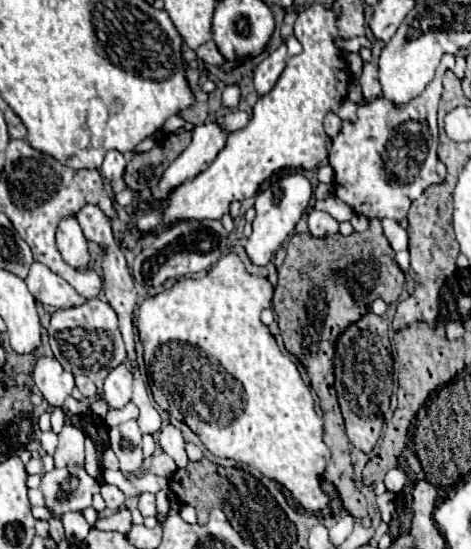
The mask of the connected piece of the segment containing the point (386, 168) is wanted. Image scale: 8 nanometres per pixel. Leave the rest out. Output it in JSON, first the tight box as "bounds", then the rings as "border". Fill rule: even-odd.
{"bounds":[329,54,455,221],"border":[[[445,54],[433,81],[425,91],[407,105],[391,105],[377,97],[357,107],[355,121],[343,121],[341,131],[333,139],[329,163],[335,171],[333,191],[355,213],[373,217],[389,217],[401,221],[407,217],[411,201],[415,201],[429,185],[445,179],[445,165],[437,159],[437,103],[441,99],[441,77],[455,65],[455,56]]]}

